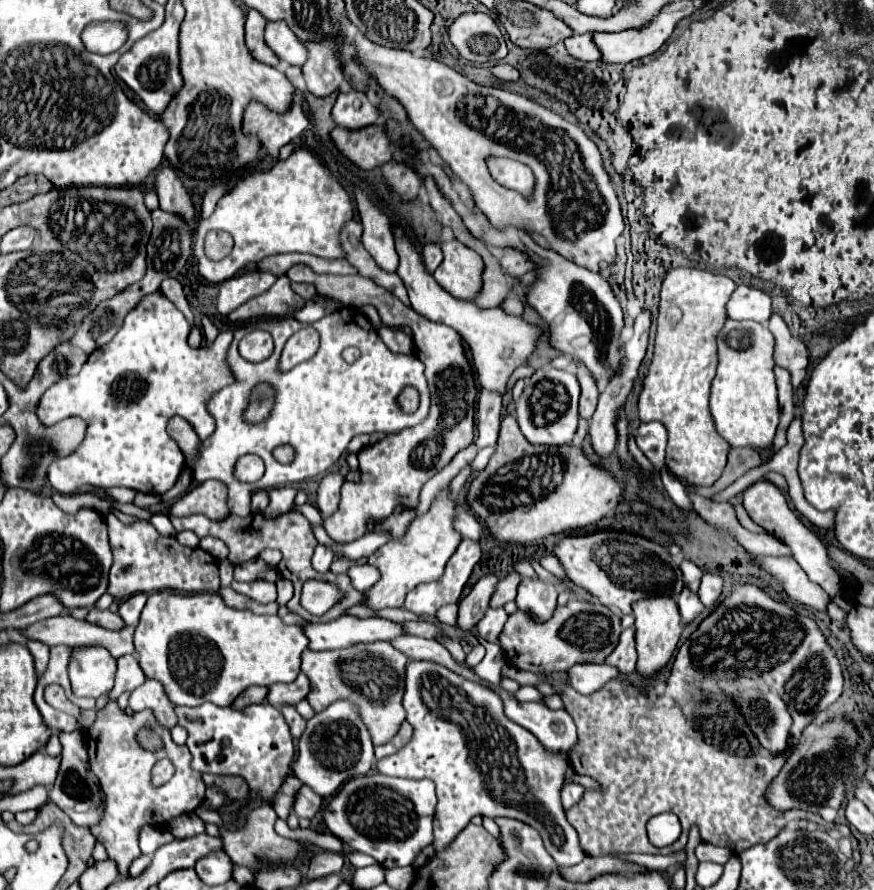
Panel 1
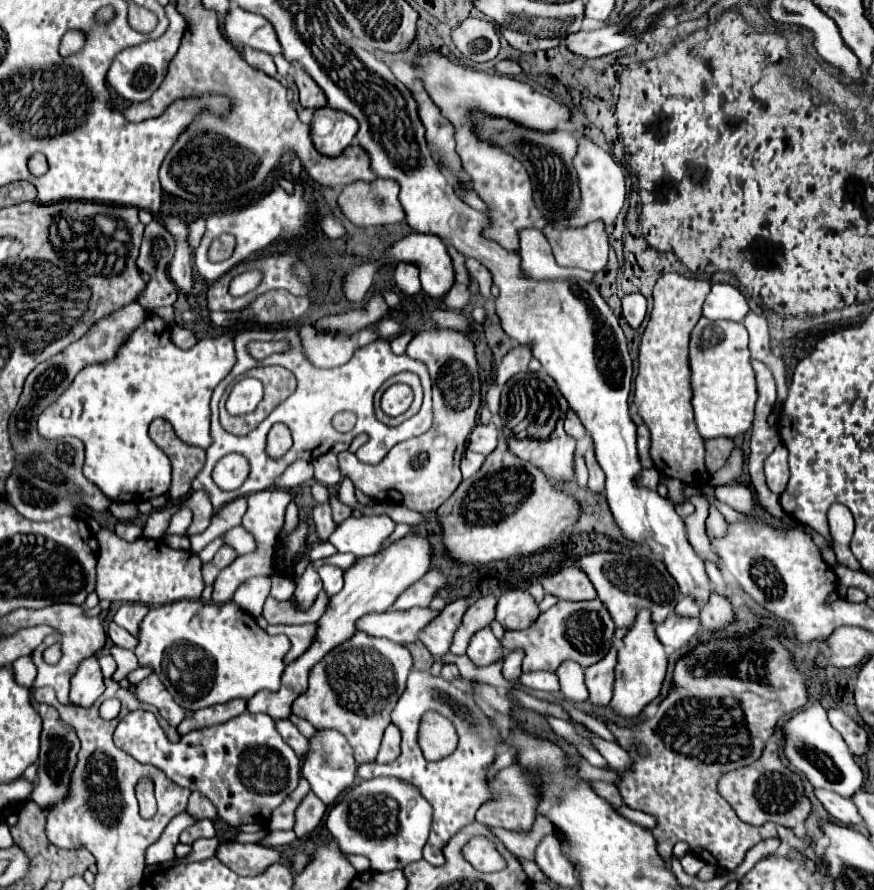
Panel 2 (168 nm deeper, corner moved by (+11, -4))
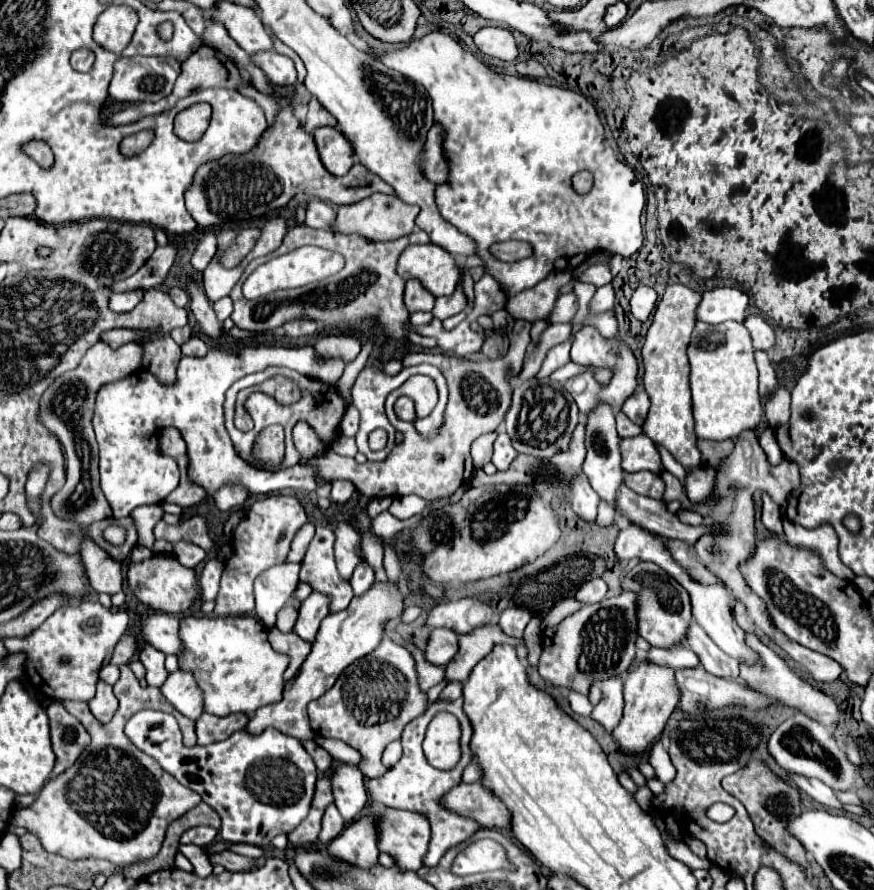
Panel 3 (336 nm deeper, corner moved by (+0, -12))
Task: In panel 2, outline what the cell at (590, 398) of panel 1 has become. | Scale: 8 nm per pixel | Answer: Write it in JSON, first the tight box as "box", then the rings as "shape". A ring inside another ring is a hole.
{"box":[565,410,585,440],"shape":[[[573,410],[567,412],[567,420],[565,420],[565,430],[569,436],[573,436],[575,440],[581,440],[585,436],[585,426],[581,426],[581,420],[577,418],[577,414],[573,414]]]}

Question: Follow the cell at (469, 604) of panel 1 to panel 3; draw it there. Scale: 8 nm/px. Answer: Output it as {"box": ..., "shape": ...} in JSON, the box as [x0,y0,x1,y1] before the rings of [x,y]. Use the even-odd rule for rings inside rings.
{"box":[424,628,458,666],"shape":[[[434,628],[424,648],[426,662],[436,666],[446,666],[456,656],[456,652],[458,652],[456,632],[448,628]]]}

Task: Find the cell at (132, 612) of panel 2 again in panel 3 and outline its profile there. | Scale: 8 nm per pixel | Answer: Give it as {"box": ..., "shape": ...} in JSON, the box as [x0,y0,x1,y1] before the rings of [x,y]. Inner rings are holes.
{"box":[142,614,180,654],"shape":[[[150,614],[142,624],[142,640],[164,654],[180,654],[178,618],[168,614]]]}

